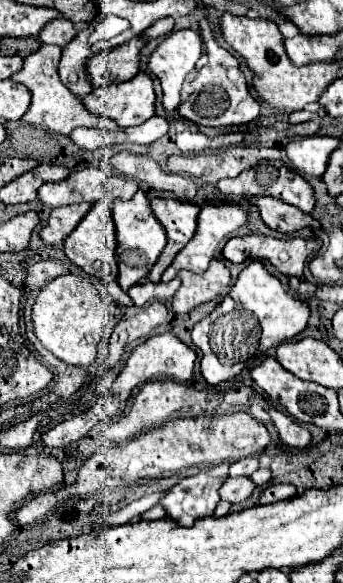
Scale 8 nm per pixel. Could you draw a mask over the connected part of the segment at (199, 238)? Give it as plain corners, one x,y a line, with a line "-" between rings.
209,205
209,207
203,207
199,217
197,217
197,231
195,231
193,239
177,253
175,261
165,269
161,281
169,283
171,279
177,277
177,273
181,269
187,269
187,271
193,271
193,273
207,271
213,255
217,255
217,251
225,245
225,241
229,241
233,237
233,231
243,227
245,221
247,221
247,211
237,207
237,205

